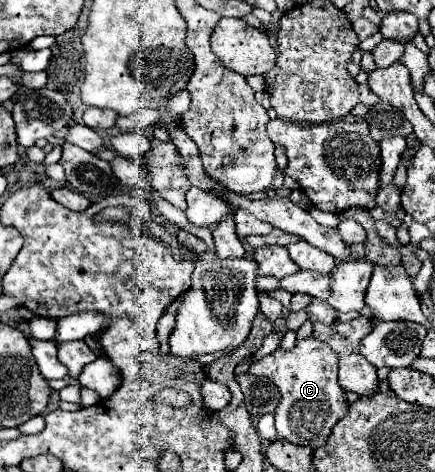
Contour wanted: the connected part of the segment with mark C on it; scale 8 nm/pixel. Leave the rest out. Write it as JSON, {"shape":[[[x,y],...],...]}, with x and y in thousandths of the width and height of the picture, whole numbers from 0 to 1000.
{"shape":[[[722,714],[685,722],[667,744],[630,744],[575,778],[579,794],[616,799],[644,824],[644,854],[630,871],[632,907],[644,930],[676,943],[740,947],[763,905],[800,875],[795,828],[777,816],[777,756],[754,727]]]}

